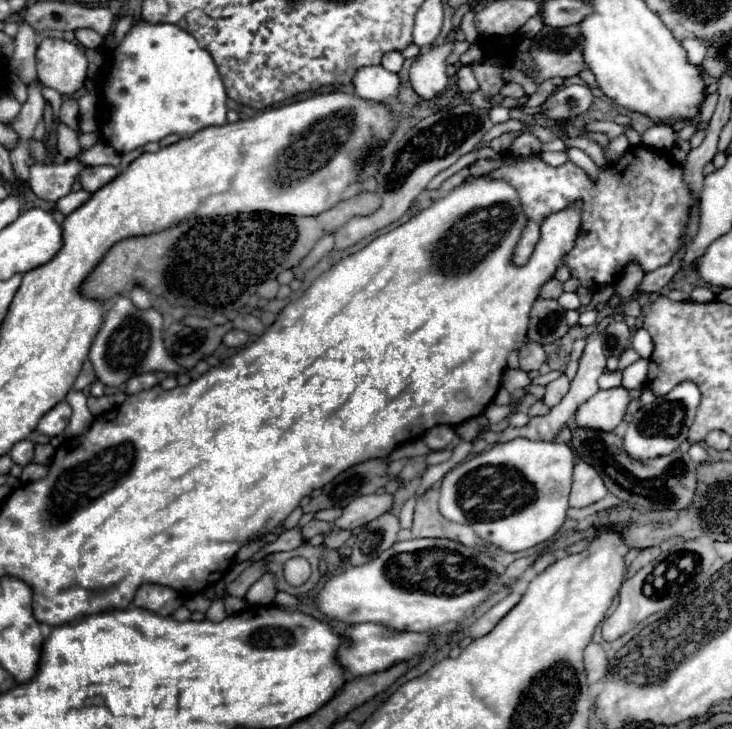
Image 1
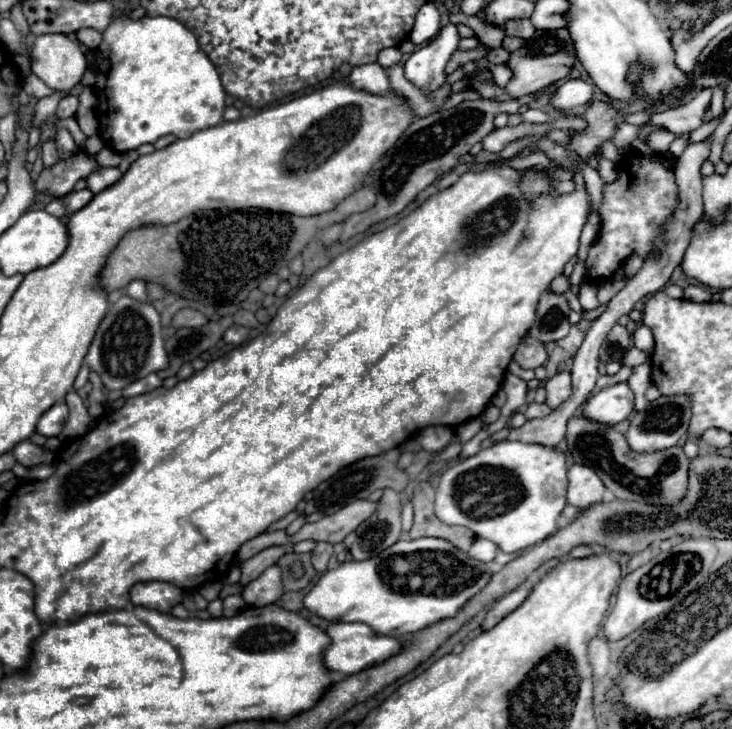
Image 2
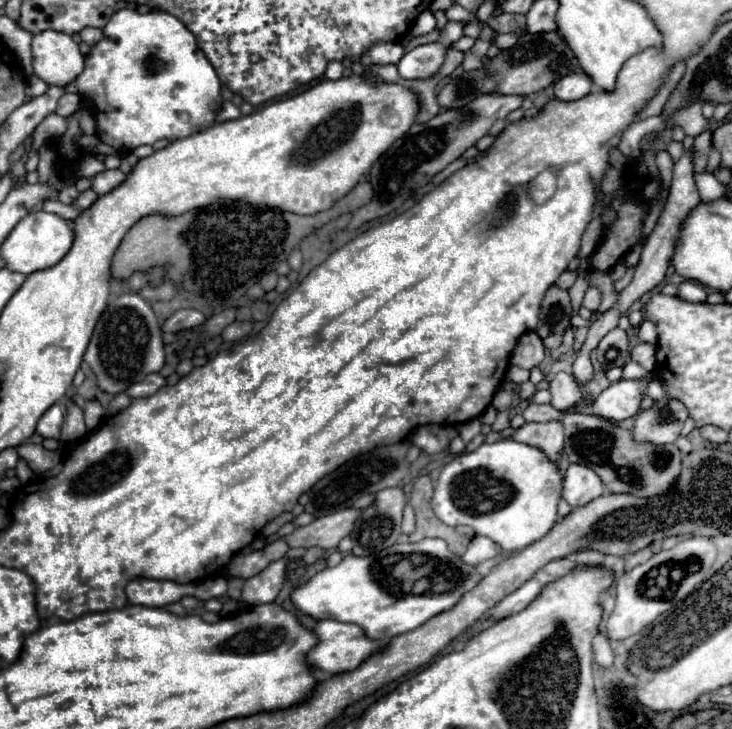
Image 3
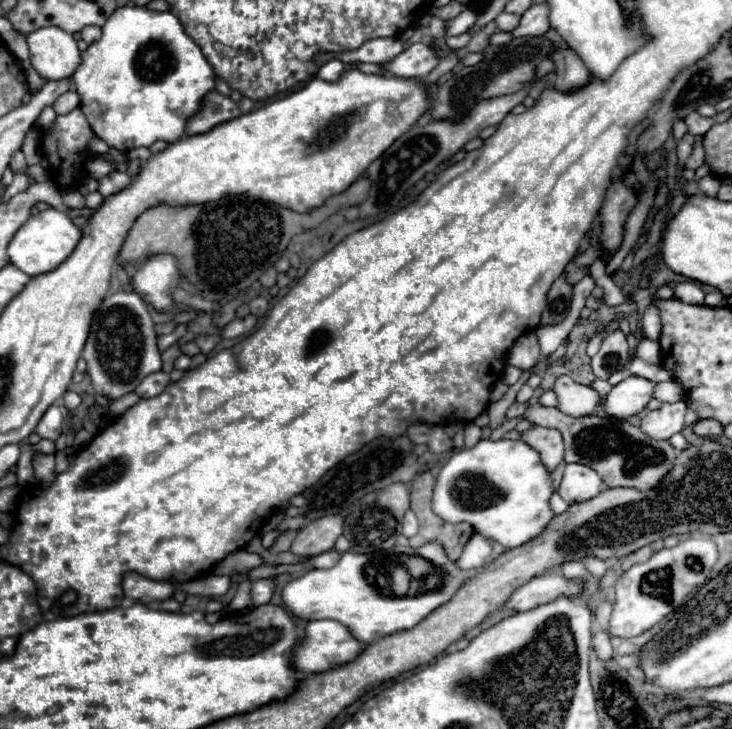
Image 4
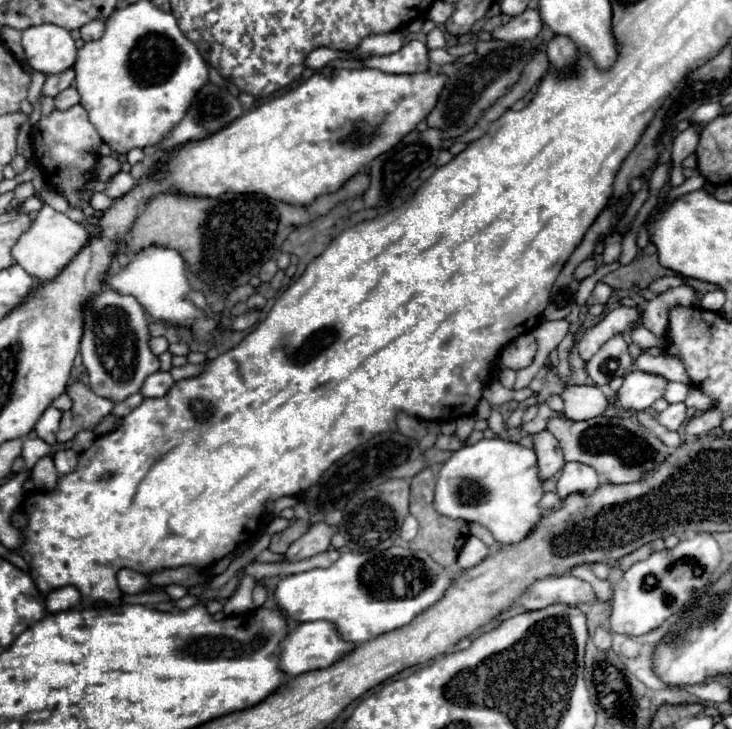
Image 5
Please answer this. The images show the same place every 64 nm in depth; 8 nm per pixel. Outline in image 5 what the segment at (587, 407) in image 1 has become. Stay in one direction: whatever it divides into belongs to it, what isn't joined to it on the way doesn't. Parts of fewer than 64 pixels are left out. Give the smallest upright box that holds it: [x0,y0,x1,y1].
[614,372,666,412]

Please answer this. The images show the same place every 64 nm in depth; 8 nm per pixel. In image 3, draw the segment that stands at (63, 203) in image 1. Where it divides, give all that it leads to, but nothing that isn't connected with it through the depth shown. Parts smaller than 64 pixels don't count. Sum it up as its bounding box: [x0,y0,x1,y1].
[74,190,98,210]

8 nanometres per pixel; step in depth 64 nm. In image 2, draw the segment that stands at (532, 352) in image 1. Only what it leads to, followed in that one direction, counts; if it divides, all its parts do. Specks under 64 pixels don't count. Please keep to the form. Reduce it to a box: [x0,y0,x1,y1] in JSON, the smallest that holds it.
[514,336,548,368]

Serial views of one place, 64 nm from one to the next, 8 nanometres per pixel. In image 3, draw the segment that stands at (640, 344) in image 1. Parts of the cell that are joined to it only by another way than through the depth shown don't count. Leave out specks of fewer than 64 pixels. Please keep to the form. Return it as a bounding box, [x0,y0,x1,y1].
[638,320,656,344]

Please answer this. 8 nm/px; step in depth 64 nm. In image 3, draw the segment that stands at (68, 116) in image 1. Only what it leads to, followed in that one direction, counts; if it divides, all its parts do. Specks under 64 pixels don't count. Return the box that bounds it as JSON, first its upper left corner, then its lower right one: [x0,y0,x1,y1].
[56,92,82,118]

